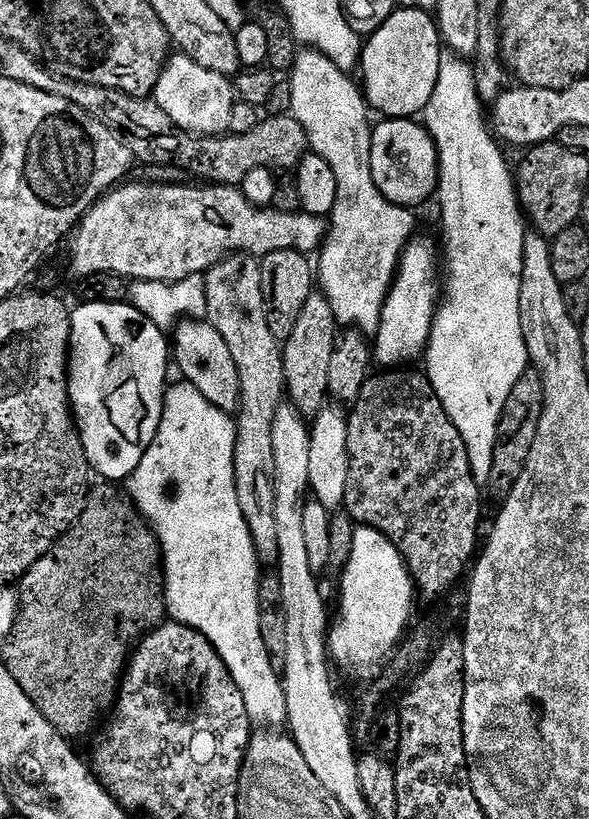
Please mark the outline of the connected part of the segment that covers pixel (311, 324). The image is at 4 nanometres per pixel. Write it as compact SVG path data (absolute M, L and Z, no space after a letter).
M313 294L306 300L302 314L294 322L290 338L283 341L286 392L290 397L290 404L305 418L314 417L326 405L326 397L329 395L330 357L334 355L337 335L336 315L330 302L323 294Z

